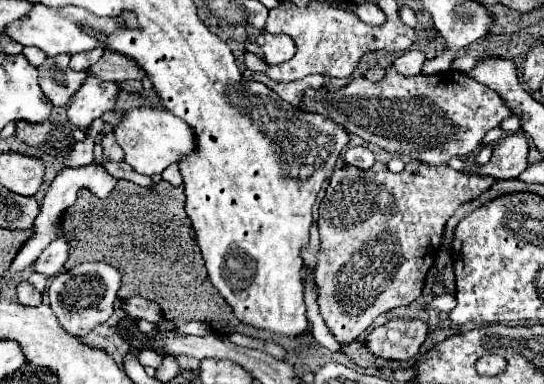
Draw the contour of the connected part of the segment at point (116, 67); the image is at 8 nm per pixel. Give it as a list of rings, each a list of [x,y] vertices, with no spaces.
[[[105,50],[99,62],[89,66],[87,74],[97,76],[107,82],[123,82],[123,80],[143,80],[145,74],[137,68],[137,64],[121,54]]]

